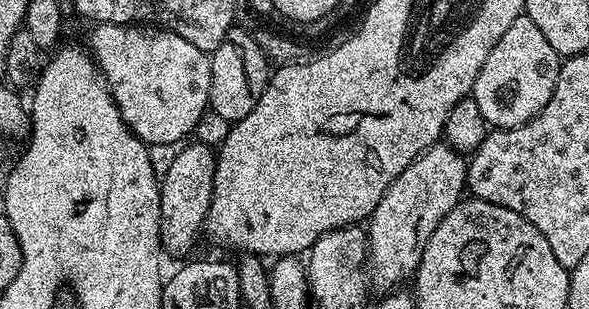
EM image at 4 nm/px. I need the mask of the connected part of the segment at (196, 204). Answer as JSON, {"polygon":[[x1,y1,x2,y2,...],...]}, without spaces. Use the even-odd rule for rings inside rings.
{"polygon":[[189,142,180,148,182,151,166,165,165,171,163,167,159,175,161,245,166,256,187,254,196,245,197,238,202,238,205,219,209,216,217,151,205,143]]}

